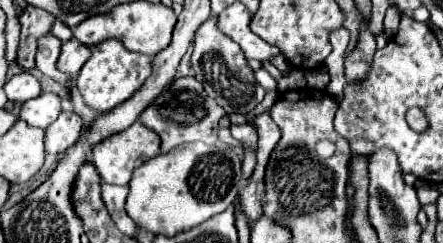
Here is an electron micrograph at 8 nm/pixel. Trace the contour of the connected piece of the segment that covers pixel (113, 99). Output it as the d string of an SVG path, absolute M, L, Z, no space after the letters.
M106 39L92 47L92 57L84 63L76 77L76 87L90 109L106 113L116 105L124 103L128 97L132 97L132 93L146 81L146 77L150 75L150 61L152 59L148 55L124 49L118 39Z

